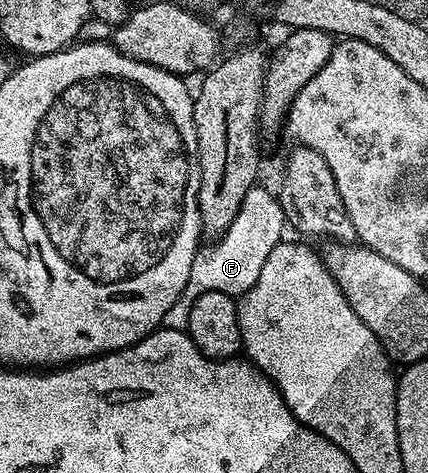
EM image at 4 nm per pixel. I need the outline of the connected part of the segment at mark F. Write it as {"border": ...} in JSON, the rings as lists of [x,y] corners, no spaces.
{"border":[[[262,184],[255,185],[244,196],[232,222],[211,245],[214,247],[207,254],[205,251],[195,258],[184,292],[180,292],[176,304],[168,308],[165,329],[185,330],[190,305],[206,292],[224,292],[231,296],[246,294],[260,276],[260,268],[264,268],[264,260],[268,260],[272,248],[283,241],[282,228],[284,229],[284,217],[279,199],[273,193],[270,195]]]}

